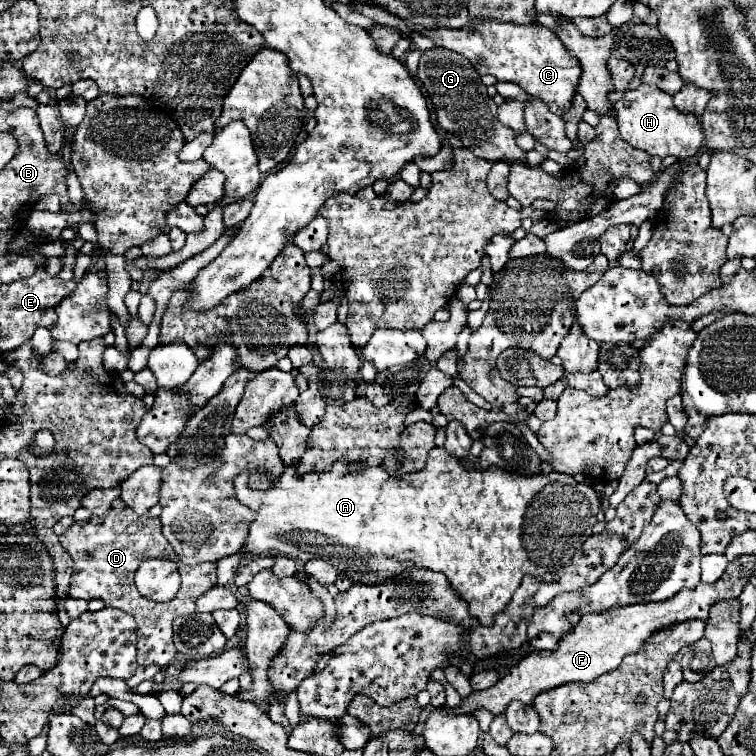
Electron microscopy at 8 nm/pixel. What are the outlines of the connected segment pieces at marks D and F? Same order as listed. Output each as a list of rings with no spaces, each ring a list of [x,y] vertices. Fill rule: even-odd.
[[[129,507],[121,513],[109,509],[103,515],[91,515],[89,521],[75,521],[61,537],[63,549],[73,559],[73,577],[69,597],[73,599],[103,599],[107,607],[117,607],[135,617],[139,627],[139,641],[137,641],[137,661],[139,665],[157,663],[167,667],[177,655],[173,645],[173,619],[179,615],[191,615],[195,611],[195,601],[209,591],[217,583],[217,563],[201,563],[201,565],[179,565],[181,575],[181,589],[169,603],[155,603],[143,595],[139,595],[133,575],[143,559],[161,557],[177,561],[173,547],[165,541],[161,533],[161,519],[151,517],[149,513],[137,515]]]
[[[744,555],[731,561],[725,573],[721,575],[721,581],[715,581],[713,585],[699,583],[697,589],[681,591],[661,603],[637,603],[601,613],[585,613],[579,625],[573,629],[573,633],[569,633],[555,651],[531,651],[517,665],[513,665],[505,673],[505,677],[497,681],[497,685],[493,685],[487,691],[473,691],[467,699],[461,701],[459,707],[453,709],[453,713],[473,715],[477,709],[487,709],[493,715],[501,715],[513,699],[521,703],[531,703],[535,695],[547,689],[555,689],[557,685],[571,681],[589,683],[599,675],[617,669],[621,659],[629,653],[635,653],[653,633],[657,633],[657,629],[665,629],[665,625],[675,625],[689,619],[707,619],[713,603],[721,599],[739,597],[739,593],[749,581],[749,575],[753,573],[754,566],[755,563],[749,563],[749,555]]]

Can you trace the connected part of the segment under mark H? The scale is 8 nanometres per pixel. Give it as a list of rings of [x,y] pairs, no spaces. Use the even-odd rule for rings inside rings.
[[[639,85],[635,91],[627,91],[621,101],[615,103],[615,113],[617,113],[617,123],[619,123],[619,133],[621,137],[633,145],[635,149],[645,151],[647,155],[655,157],[679,157],[679,159],[691,159],[695,157],[705,141],[701,123],[695,115],[685,115],[681,113],[673,97],[655,85]]]

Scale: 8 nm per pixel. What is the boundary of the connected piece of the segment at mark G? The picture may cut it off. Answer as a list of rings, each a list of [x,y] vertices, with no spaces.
[[[445,47],[423,51],[415,79],[423,91],[423,97],[427,99],[429,109],[433,109],[439,127],[443,131],[455,133],[463,141],[463,147],[471,149],[477,157],[491,163],[527,163],[525,151],[521,151],[515,143],[515,131],[501,125],[501,121],[497,119],[497,105],[487,95],[487,87],[481,83],[477,69],[473,69],[473,65],[465,61],[465,57],[447,51]]]

